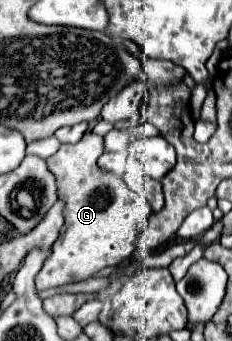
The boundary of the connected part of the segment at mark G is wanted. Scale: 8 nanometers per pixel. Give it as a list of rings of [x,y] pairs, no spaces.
[[[87,132],[77,144],[63,144],[45,162],[49,172],[57,178],[59,198],[65,202],[63,208],[63,228],[59,240],[53,244],[51,256],[43,262],[35,278],[37,290],[55,288],[61,284],[87,280],[97,270],[107,266],[117,266],[137,246],[137,236],[143,224],[147,224],[151,214],[151,204],[147,198],[129,190],[127,184],[117,174],[101,174],[97,164],[103,154],[103,138]]]

